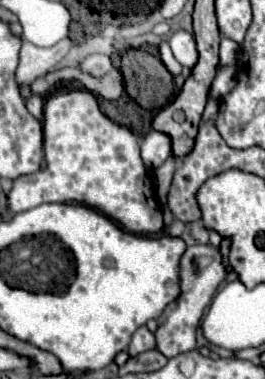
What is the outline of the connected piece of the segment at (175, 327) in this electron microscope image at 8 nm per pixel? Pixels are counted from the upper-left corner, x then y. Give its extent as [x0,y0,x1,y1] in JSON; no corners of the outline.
[155,246,225,358]

